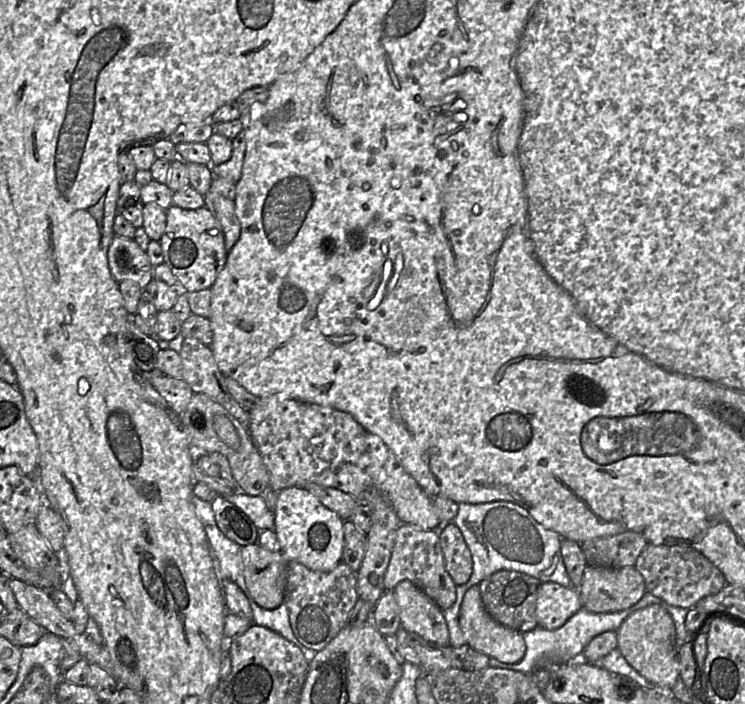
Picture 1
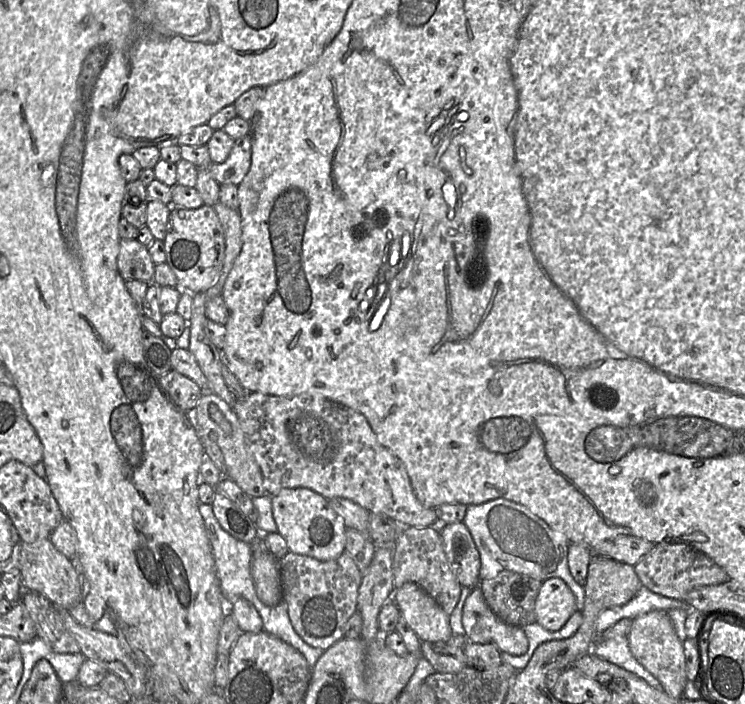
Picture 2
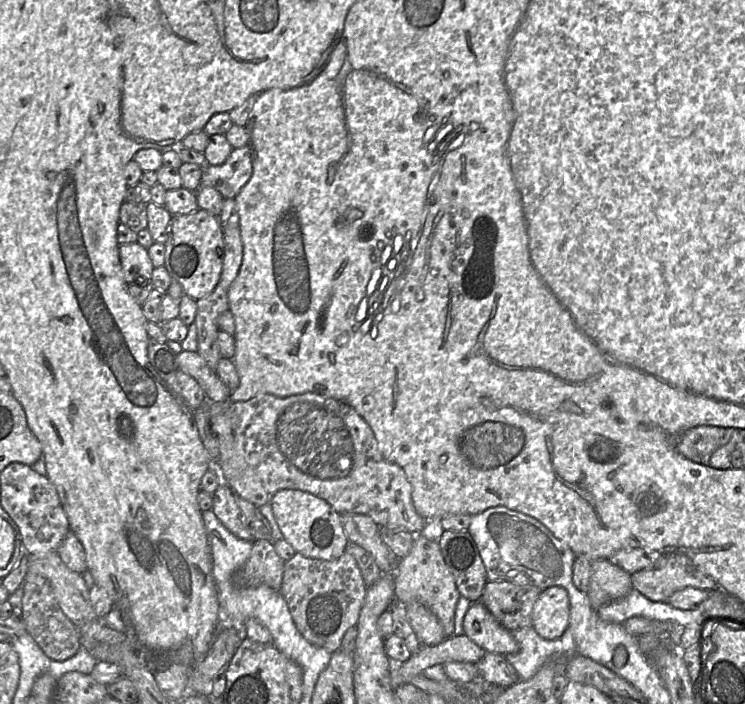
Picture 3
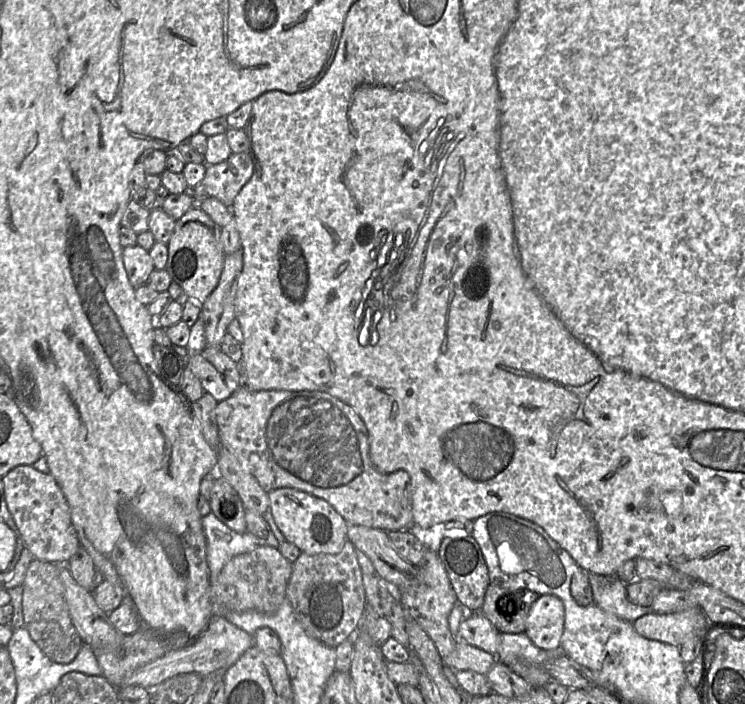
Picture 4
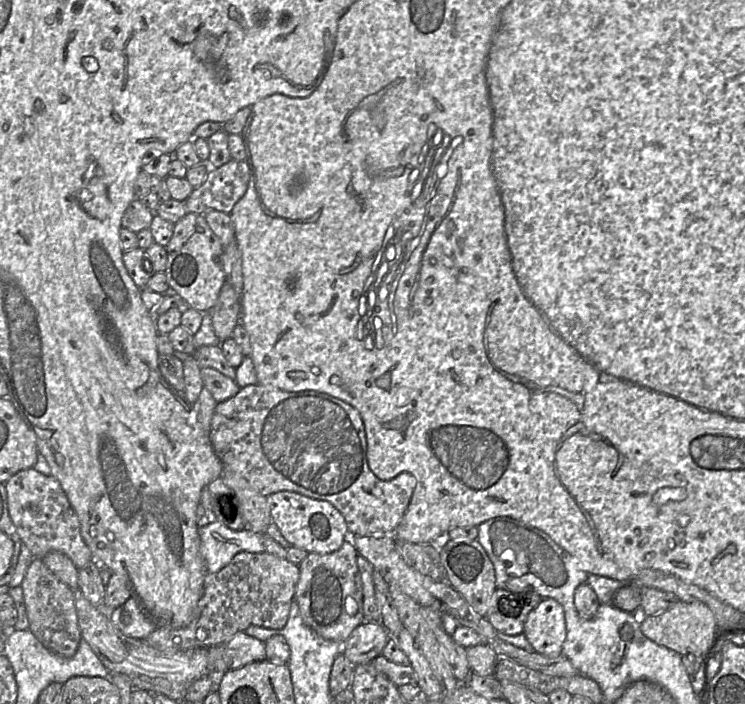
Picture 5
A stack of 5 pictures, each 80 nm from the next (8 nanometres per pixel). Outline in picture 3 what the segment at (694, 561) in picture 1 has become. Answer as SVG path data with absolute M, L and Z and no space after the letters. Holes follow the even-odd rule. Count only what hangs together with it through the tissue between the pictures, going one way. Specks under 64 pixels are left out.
M667 554L659 557L651 569L631 575L632 588L653 602L666 602L675 592L687 587L712 590L716 582L693 564L683 554Z

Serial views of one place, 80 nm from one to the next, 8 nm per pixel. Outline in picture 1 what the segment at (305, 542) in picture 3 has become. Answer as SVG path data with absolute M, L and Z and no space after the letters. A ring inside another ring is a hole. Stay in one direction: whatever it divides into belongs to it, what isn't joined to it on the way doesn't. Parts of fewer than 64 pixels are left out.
M301 486L280 490L274 506L274 532L280 553L286 561L296 561L314 571L329 571L342 558L344 545L343 520L324 506L318 498Z

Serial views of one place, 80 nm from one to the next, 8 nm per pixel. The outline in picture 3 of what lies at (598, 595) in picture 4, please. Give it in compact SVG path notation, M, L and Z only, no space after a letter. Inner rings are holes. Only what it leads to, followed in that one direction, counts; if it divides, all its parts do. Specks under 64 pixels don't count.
M634 589L624 598L602 606L597 613L603 621L618 624L640 617L687 626L698 624L704 617L699 611L680 610L666 602L653 602Z

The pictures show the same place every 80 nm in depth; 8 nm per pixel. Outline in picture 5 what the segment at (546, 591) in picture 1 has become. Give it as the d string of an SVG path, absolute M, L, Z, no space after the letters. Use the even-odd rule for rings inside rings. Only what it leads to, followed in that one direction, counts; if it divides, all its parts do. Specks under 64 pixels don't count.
M542 598L528 614L523 633L534 652L549 658L560 656L566 638L564 611L561 604L552 598Z

